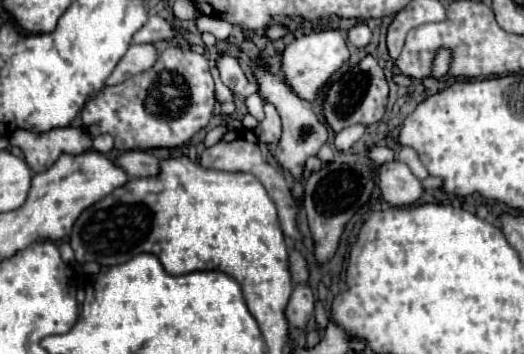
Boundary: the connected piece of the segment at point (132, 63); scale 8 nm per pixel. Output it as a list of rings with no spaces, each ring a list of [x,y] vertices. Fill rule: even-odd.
[[[131,44],[127,54],[119,60],[119,64],[111,72],[111,76],[105,80],[105,84],[115,86],[115,84],[121,84],[129,76],[149,70],[157,62],[157,56],[159,56],[159,52],[157,52],[155,44]]]

